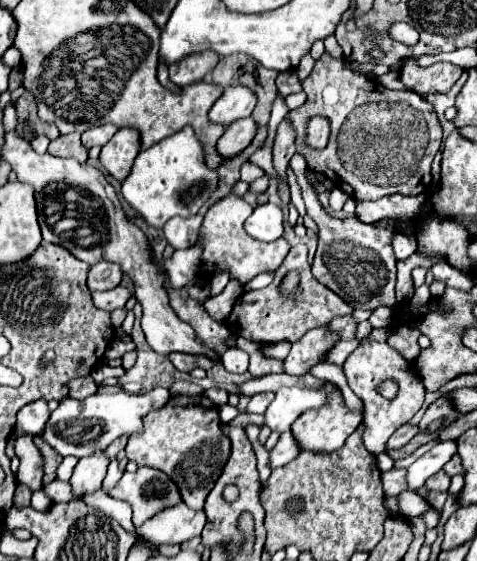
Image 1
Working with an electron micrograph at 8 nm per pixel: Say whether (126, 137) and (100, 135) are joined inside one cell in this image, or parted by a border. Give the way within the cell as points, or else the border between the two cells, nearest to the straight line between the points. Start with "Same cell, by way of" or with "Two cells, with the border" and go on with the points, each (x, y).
Two cells, with the border (102, 147), (105, 146), (105, 144), (107, 144), (107, 142), (109, 142), (111, 138), (113, 138), (113, 136), (119, 131), (119, 128)

